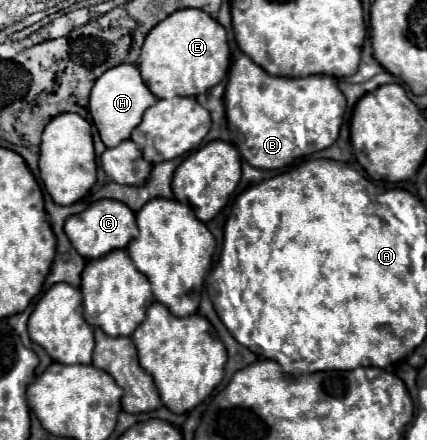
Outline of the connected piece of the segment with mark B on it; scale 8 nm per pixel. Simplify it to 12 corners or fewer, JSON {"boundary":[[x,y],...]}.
{"boundary":[[239,55],[231,143],[281,169],[335,143],[345,95],[329,75],[273,77]]}

